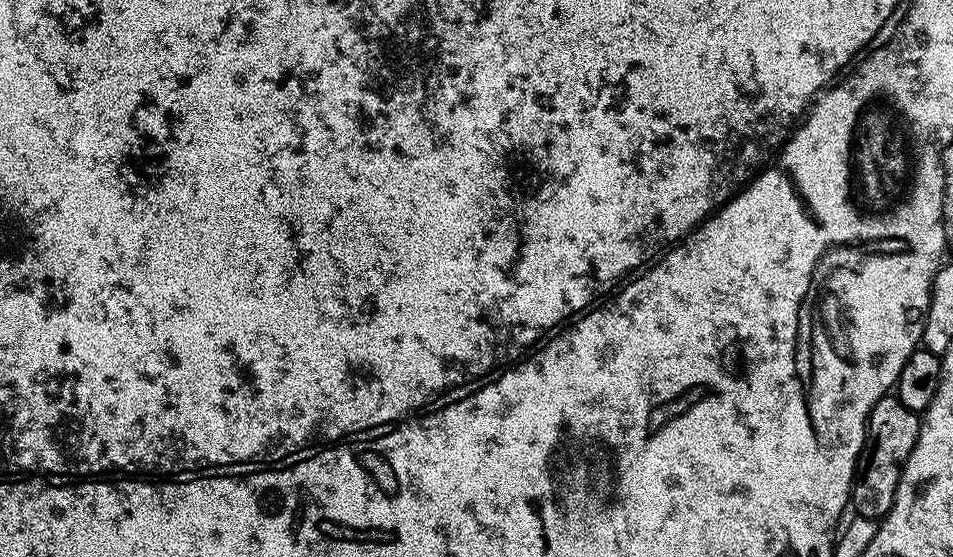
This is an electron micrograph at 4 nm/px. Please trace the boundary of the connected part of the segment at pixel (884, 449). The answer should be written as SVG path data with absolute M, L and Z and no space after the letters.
M895 394L880 397L880 401L872 407L868 427L864 429L864 447L860 450L856 472L852 475L850 508L855 515L879 522L894 506L900 471L918 442L921 423L921 417L911 412Z

